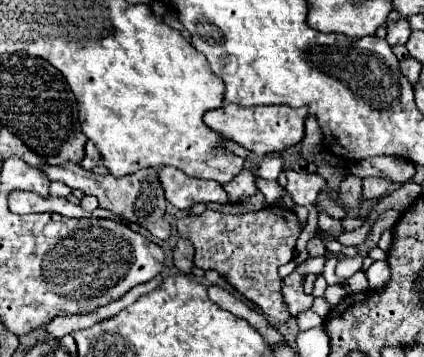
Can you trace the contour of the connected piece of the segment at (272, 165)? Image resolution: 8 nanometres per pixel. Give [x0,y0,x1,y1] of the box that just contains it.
[256,156,284,180]

